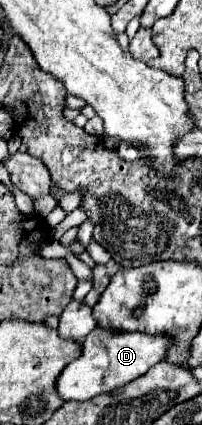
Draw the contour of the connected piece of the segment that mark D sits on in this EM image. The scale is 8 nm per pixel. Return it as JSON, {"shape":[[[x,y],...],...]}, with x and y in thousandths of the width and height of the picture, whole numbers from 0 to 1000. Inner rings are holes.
{"shape":[[[470,772],[411,800],[411,828],[381,847],[322,861],[282,889],[282,922],[322,941],[450,941],[480,927],[550,922],[708,885],[748,861],[807,852],[827,824],[856,814],[856,795],[827,786],[718,786],[718,781],[609,781]]]}

